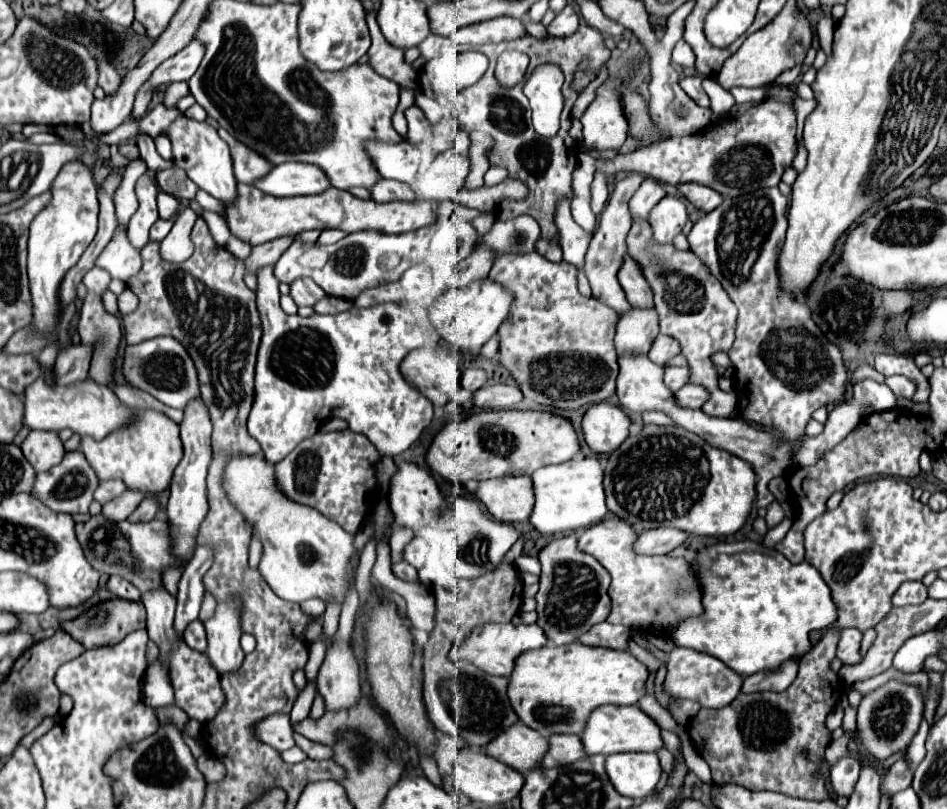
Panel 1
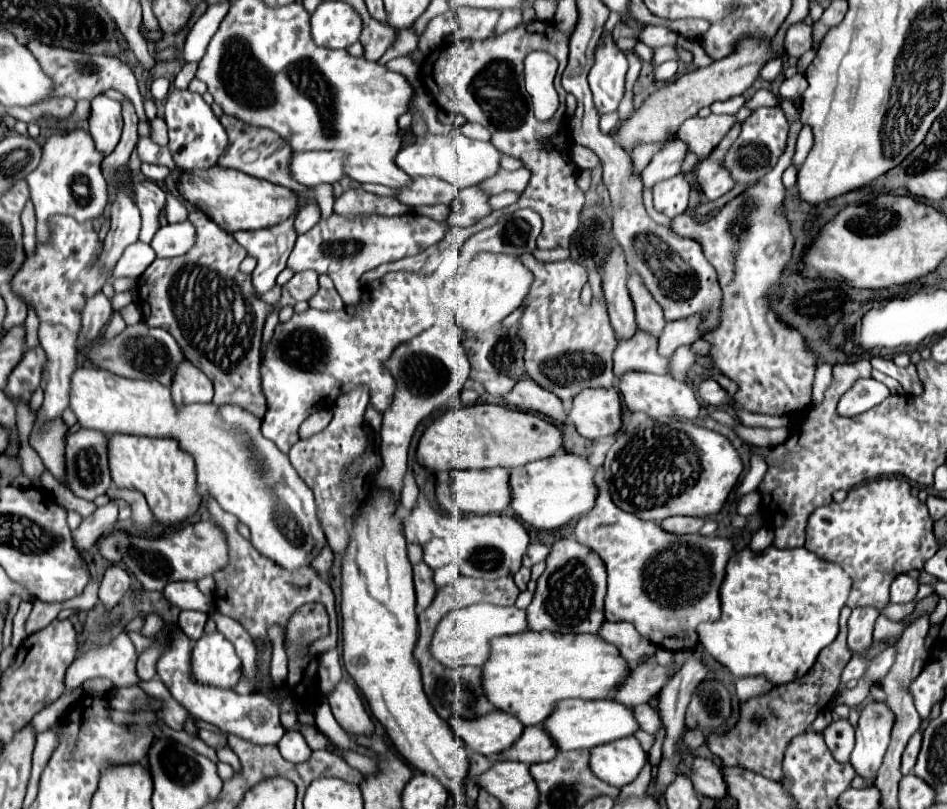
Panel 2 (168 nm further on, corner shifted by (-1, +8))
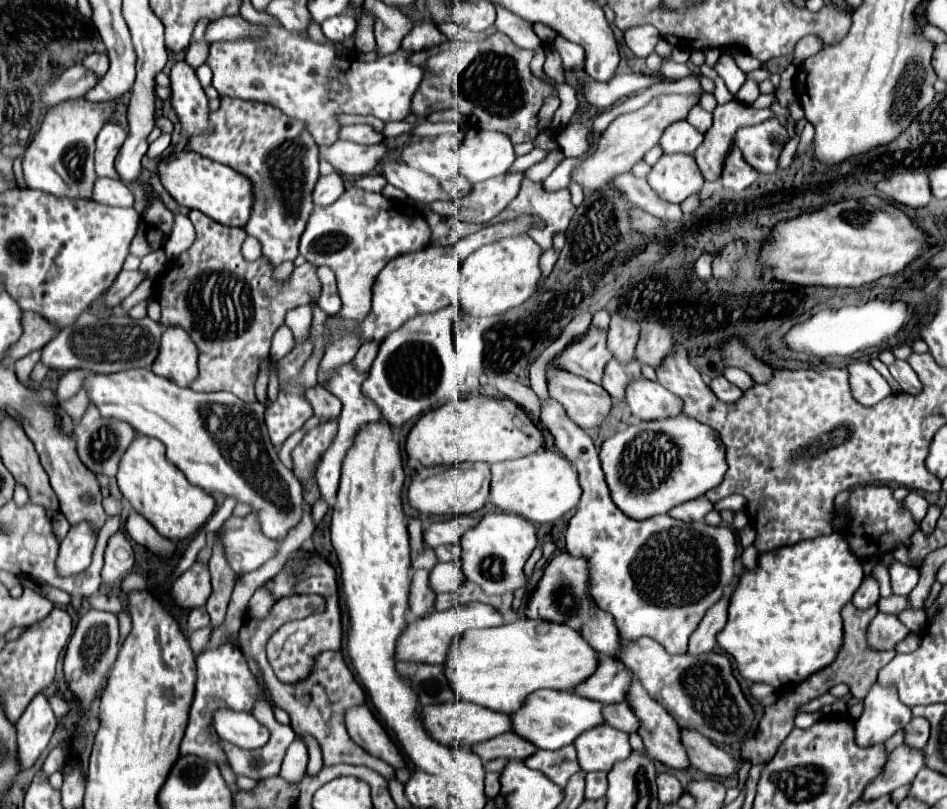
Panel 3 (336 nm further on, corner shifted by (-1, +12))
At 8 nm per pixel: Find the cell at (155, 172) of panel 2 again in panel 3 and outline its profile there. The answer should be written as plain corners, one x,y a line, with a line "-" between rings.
163,133
157,141
153,141
153,143
149,145
147,155
149,155
149,157
159,157
159,155
169,147
169,141
171,141
171,133

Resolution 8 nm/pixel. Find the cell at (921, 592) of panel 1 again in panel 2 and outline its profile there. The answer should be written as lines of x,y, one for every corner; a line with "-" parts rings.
901,575
893,581
891,585
891,603
909,603
917,597
917,589
919,589
919,581
909,577
909,575

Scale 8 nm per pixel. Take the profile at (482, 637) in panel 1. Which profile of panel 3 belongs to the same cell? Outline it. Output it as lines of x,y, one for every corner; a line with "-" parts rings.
469,603
469,605
459,605
457,609
435,611
429,617
421,617
405,625
405,629
397,639
395,661
415,661
415,663
431,663
431,665
443,663
445,653
449,651
449,641
453,641
453,637
459,637
467,629
497,627
501,623
503,623
501,615
495,609
491,609
491,605
485,603

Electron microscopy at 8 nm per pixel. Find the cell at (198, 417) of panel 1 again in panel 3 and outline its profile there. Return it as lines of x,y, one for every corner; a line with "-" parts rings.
163,327
159,355
151,365
151,371
167,377
179,387
187,387
197,377
197,347
189,333
179,327

